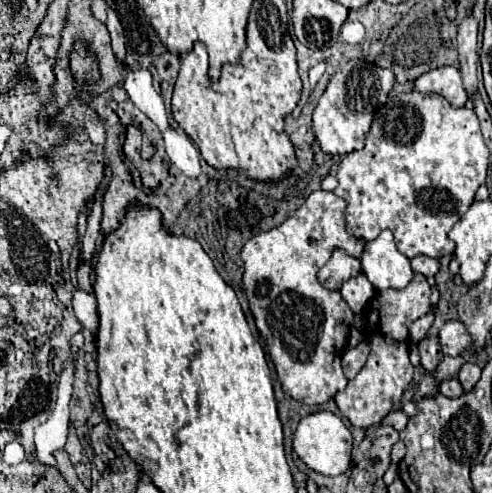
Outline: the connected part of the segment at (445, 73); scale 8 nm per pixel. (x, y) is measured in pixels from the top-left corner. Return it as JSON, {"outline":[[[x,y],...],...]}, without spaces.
{"outline":[[[442,66],[422,74],[414,82],[414,88],[420,92],[436,92],[444,96],[454,108],[460,108],[468,102],[468,94],[462,86],[462,76],[456,66]]]}

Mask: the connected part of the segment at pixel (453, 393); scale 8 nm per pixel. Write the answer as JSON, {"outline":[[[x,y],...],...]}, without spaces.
{"outline":[[[456,378],[444,382],[442,388],[440,388],[440,392],[442,392],[444,396],[448,396],[448,398],[460,398],[460,396],[464,394],[464,390],[462,390],[462,386],[460,386],[460,382],[456,380]]]}

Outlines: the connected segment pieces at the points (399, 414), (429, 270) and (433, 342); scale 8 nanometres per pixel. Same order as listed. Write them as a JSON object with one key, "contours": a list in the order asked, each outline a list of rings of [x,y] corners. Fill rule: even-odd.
{"contours":[[[[394,410],[394,412],[390,412],[390,414],[382,420],[382,424],[390,424],[390,426],[394,426],[398,432],[402,432],[402,430],[408,426],[408,414],[402,412],[402,410]]],[[[416,256],[410,260],[412,262],[412,268],[414,272],[418,274],[424,274],[424,276],[436,276],[438,270],[440,270],[440,262],[434,260],[434,258],[428,258],[428,256]]],[[[424,338],[420,344],[418,344],[418,350],[420,350],[420,364],[426,372],[434,370],[438,360],[442,358],[442,352],[438,348],[438,338]]]]}

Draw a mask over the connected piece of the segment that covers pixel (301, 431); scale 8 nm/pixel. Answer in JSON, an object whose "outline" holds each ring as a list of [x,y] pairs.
{"outline":[[[322,410],[310,416],[304,416],[296,428],[294,434],[294,452],[300,456],[300,460],[308,466],[314,468],[316,472],[324,476],[340,476],[344,474],[350,464],[352,464],[352,434],[346,428],[346,424],[332,412]]]}

